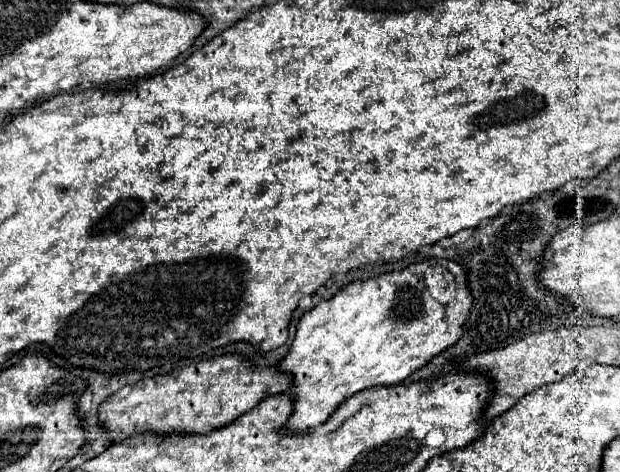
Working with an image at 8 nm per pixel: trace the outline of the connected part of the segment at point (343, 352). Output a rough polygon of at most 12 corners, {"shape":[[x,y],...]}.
{"shape":[[430,258],[308,310],[290,432],[454,346],[466,270]]}

